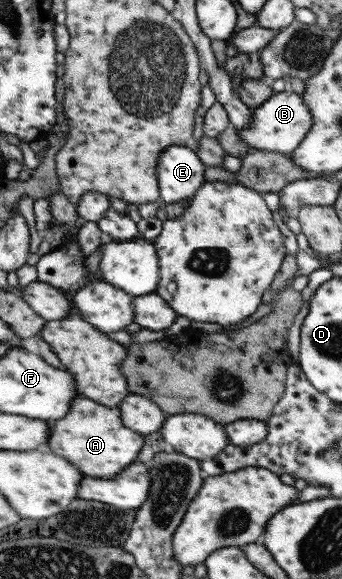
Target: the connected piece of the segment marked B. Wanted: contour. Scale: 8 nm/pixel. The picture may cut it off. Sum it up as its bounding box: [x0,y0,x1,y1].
[240,90,311,155]

